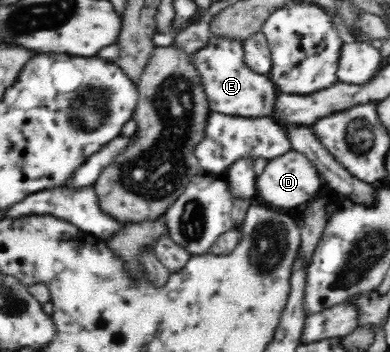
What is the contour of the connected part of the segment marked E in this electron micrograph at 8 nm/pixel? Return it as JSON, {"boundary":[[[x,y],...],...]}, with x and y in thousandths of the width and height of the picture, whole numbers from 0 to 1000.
{"boundary":[[[541,102],[533,122],[490,156],[497,188],[508,193],[528,273],[538,287],[538,310],[559,321],[631,335],[690,332],[713,259],[687,216],[672,216],[626,182],[626,142],[610,111],[554,108]]]}

